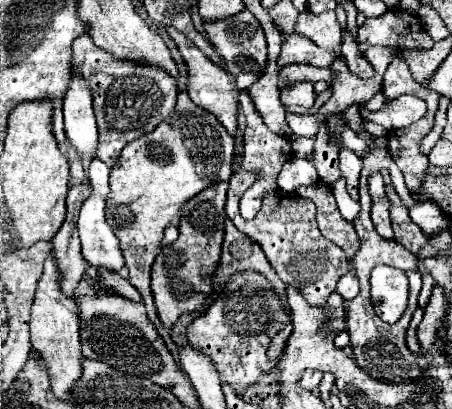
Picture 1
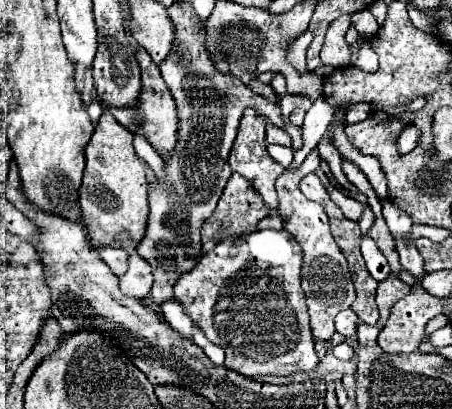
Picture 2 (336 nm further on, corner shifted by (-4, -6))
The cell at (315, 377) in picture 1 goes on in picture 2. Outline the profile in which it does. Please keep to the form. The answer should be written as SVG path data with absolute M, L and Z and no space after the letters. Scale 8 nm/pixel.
M254 230L254 232L246 232L242 236L228 236L224 240L220 240L210 252L202 254L200 262L188 272L182 274L178 284L174 286L174 296L178 302L182 302L182 306L186 308L186 314L204 330L206 338L212 340L214 344L222 346L226 350L226 362L224 366L230 370L236 370L248 378L260 376L260 374L276 374L276 376L286 376L292 372L300 372L300 370L314 370L318 364L318 356L314 352L314 336L310 332L310 324L308 324L308 306L306 306L306 298L304 292L300 288L300 278L302 278L302 250L300 244L286 232L286 230Z

